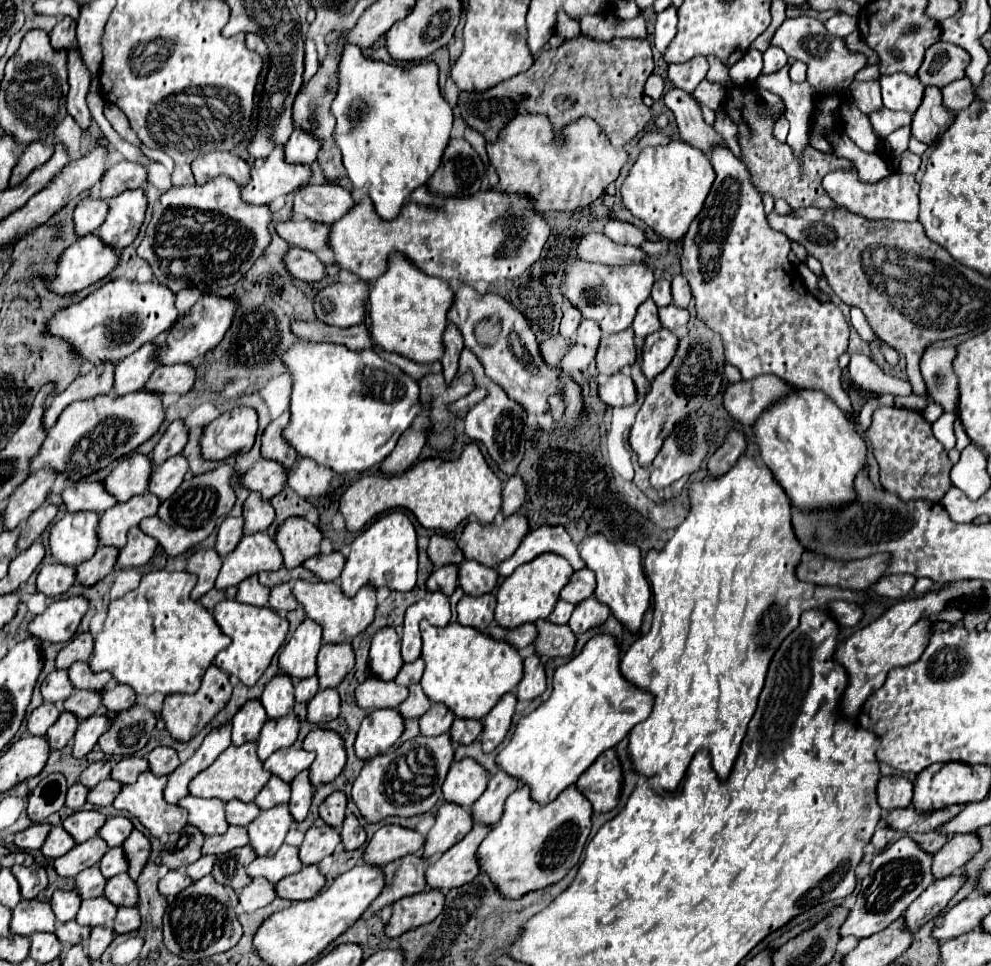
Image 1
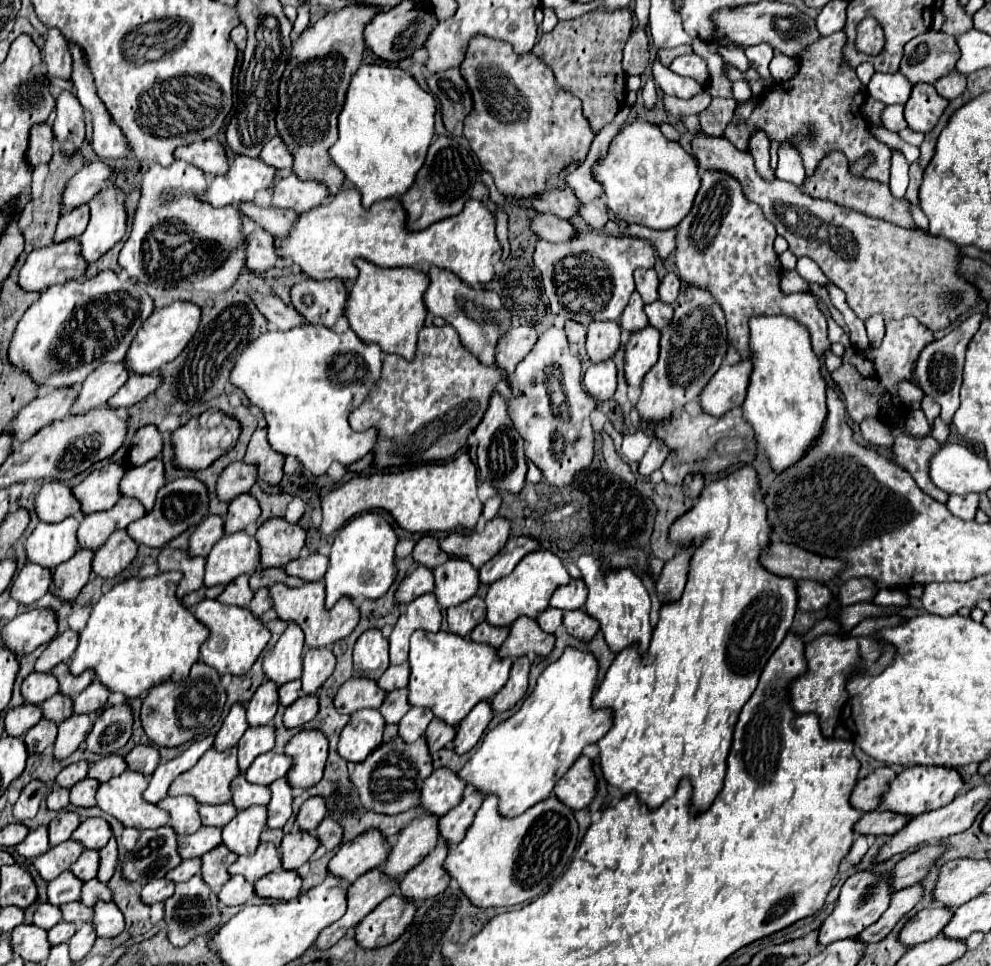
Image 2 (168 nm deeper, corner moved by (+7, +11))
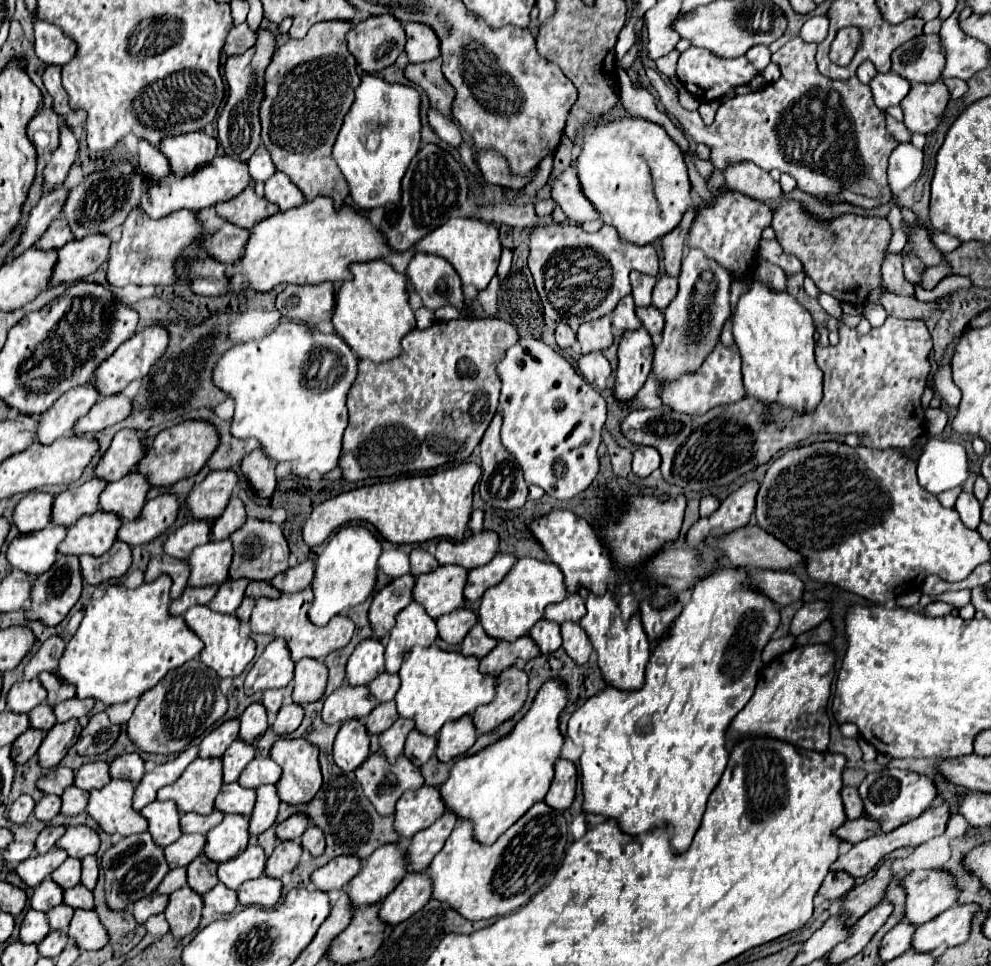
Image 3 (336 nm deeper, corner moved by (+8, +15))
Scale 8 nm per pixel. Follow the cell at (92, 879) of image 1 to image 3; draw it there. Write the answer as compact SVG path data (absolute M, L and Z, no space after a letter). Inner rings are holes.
M47 878L35 888L35 894L31 898L31 908L49 912L53 906L61 904L61 896L63 896L63 888L57 888L57 884L53 884L53 880Z

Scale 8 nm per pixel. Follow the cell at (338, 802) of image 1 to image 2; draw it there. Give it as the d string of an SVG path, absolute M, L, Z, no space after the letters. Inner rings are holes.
M310 798L302 804L300 812L296 814L296 824L300 830L304 832L312 832L318 828L318 824L322 822L322 818L326 816L326 806L322 804L322 800L316 798Z

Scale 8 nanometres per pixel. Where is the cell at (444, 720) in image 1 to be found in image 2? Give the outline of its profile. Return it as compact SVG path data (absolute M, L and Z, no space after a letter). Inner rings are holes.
M410 708L408 714L398 722L398 738L402 738L402 742L406 744L418 740L424 734L432 718L434 716L430 716L426 708Z

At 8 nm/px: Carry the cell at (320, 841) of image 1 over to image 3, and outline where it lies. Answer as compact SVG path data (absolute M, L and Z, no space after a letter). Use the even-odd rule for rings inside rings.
M293 840L277 842L273 854L267 860L265 874L269 874L271 878L281 878L285 872L291 872L299 864L301 854L303 854L301 844L297 844Z

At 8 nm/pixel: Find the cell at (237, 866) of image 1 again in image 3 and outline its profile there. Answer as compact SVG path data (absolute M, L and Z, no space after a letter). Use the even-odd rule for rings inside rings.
M201 854L199 858L195 858L189 866L187 866L187 876L189 876L189 886L195 892L209 892L219 880L217 880L217 866L219 862L209 860L205 854Z

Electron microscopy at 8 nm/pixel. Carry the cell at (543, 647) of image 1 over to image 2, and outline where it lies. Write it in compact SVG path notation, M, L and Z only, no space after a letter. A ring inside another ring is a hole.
M522 616L510 626L510 636L506 642L498 648L498 658L520 658L526 654L538 654L538 656L548 656L554 648L554 636L546 636L538 628L536 622L530 618Z

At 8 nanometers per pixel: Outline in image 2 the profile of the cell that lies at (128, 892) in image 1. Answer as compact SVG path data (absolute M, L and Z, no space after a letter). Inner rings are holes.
M94 878L94 880L88 880L88 882L82 886L82 894L80 894L78 900L80 900L82 904L86 904L86 906L94 906L94 904L100 902L100 900L110 902L112 898L110 898L108 886L102 884L102 882L98 882L98 880Z

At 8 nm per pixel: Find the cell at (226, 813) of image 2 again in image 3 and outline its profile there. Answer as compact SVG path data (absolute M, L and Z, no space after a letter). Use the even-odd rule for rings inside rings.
M213 810L209 816L201 816L197 812L187 812L181 816L181 830L187 834L207 834L211 828L215 828L223 820L223 812Z

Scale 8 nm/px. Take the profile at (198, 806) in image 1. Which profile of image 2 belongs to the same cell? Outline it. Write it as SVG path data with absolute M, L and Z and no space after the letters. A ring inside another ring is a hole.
M166 796L156 806L168 812L168 826L172 826L178 836L194 834L202 826L198 820L198 804L188 796Z

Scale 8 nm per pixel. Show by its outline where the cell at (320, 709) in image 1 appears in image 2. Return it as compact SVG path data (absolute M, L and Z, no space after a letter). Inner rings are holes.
M302 696L284 712L284 726L286 728L298 728L306 722L310 722L318 712L318 698L316 696Z

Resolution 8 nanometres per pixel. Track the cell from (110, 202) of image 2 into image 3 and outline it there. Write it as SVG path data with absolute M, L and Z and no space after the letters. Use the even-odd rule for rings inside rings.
M85 236L85 240L73 240L59 250L59 262L53 270L51 284L71 282L87 278L95 272L109 254L109 236Z

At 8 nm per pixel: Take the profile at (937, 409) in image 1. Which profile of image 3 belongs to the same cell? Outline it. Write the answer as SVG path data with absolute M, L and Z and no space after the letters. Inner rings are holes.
M929 438L923 444L917 464L919 484L931 494L957 488L971 474L965 448L957 442L939 438Z

